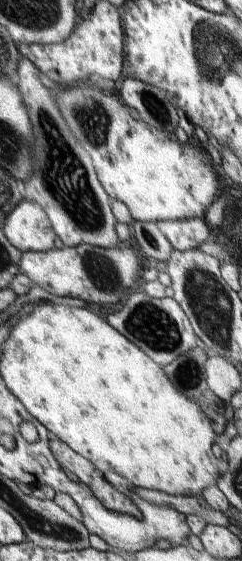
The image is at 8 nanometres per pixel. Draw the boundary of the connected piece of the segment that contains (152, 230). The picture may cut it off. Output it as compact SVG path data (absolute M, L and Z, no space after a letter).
M134 221L132 225L133 236L139 244L140 252L146 257L167 261L175 248L162 230L150 222Z

